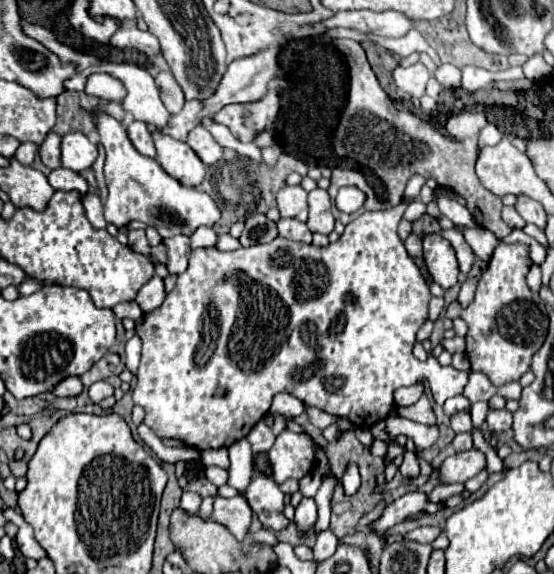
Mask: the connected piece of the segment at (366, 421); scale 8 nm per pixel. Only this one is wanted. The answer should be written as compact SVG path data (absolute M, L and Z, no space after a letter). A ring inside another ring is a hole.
M399 203L397 207L385 209L385 211L365 211L363 215L359 215L355 221L351 221L345 227L345 233L341 235L341 239L337 243L329 243L327 247L321 247L321 249L315 245L289 241L285 237L275 237L267 245L255 245L255 247L247 247L247 249L241 247L241 249L229 251L229 253L223 253L215 247L195 249L189 257L187 271L177 277L175 289L171 293L167 293L163 305L149 313L143 313L143 321L135 325L135 333L139 335L139 339L143 343L143 355L141 355L141 367L137 371L137 385L133 389L133 401L135 401L135 405L141 405L145 409L143 423L149 425L159 437L177 437L187 447L219 449L223 445L229 447L235 441L247 437L247 433L255 427L255 423L269 411L273 395L281 393L281 391L287 391L287 393L295 395L297 399L301 399L305 405L317 407L329 415L345 417L353 425L363 427L363 429L387 419L387 415L395 407L393 393L401 385L413 385L419 379L427 379L437 389L437 393L447 393L447 395L453 393L453 397L461 395L467 385L467 379L469 379L467 371L457 371L453 367L441 367L437 361L423 363L423 361L417 361L411 353L413 343L415 343L415 333L421 327L421 323L427 321L427 303L431 299L431 293L429 293L429 287L427 287L423 275L419 273L417 265L413 263L413 259L409 257L409 253L403 247L403 241L397 235L397 225L403 217L405 207L407 207L407 203ZM447 377L449 377L449 383L453 383L453 385L449 391L441 391L441 383L445 383Z

